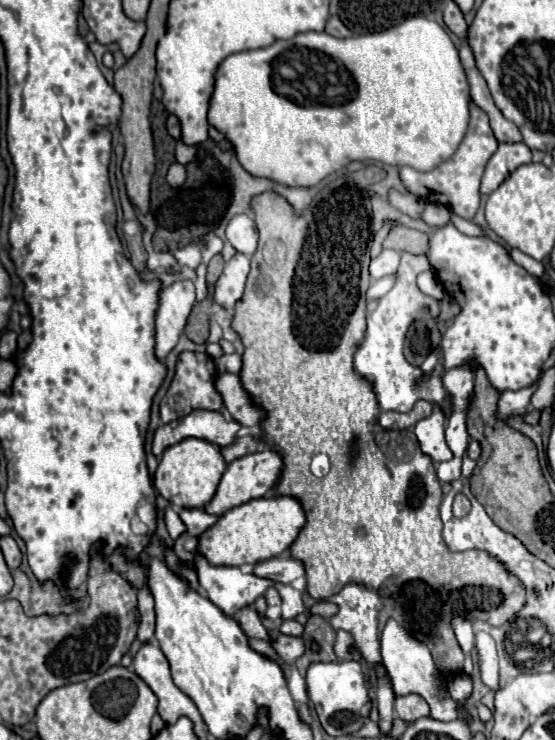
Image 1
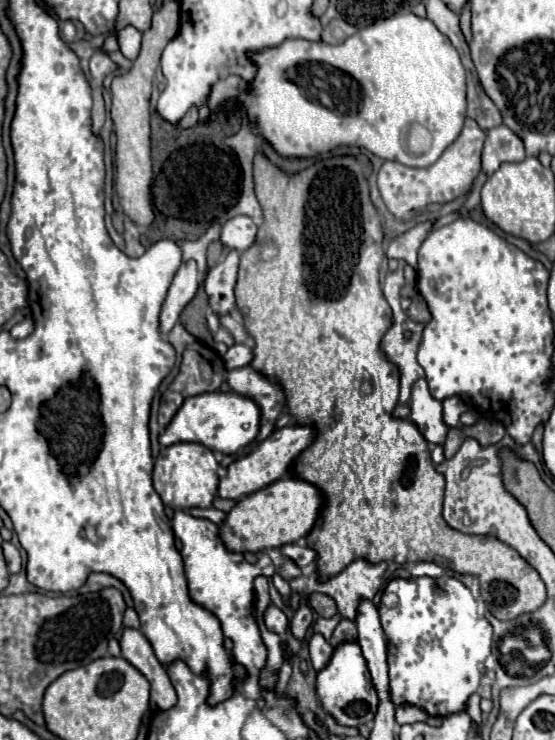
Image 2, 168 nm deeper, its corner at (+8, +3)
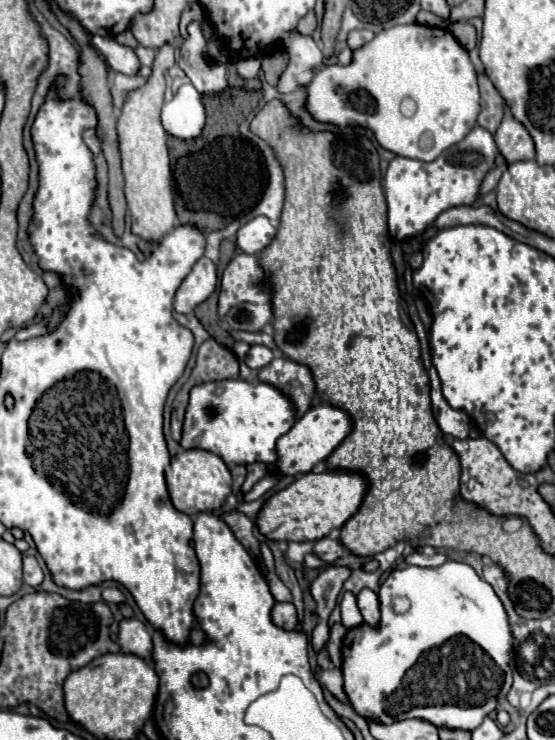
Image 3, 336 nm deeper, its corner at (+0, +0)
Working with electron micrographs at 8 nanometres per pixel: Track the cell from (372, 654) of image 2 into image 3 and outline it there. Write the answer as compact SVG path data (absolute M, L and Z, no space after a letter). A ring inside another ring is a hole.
M364 588L356 598L358 598L358 608L364 616L364 622L372 624L372 628L376 628L376 624L380 624L380 602L378 602L376 592Z

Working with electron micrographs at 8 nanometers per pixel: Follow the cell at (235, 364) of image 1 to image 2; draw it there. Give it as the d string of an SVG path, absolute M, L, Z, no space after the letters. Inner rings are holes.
M234 345L234 347L230 347L228 353L224 355L224 361L226 361L226 367L228 367L228 369L246 367L246 365L250 365L252 359L254 359L252 347L248 347L248 345Z

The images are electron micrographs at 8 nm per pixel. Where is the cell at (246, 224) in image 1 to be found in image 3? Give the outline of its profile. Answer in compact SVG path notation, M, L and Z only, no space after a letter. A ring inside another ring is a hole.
M256 216L256 220L240 226L236 232L236 246L246 254L260 254L270 244L274 234L276 228L270 224L270 220L266 216Z

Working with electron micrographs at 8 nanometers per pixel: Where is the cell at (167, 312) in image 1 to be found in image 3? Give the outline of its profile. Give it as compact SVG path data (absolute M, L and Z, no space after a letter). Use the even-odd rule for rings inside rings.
M202 256L180 284L174 298L174 310L180 314L192 314L192 310L214 292L216 280L216 266L206 256Z

